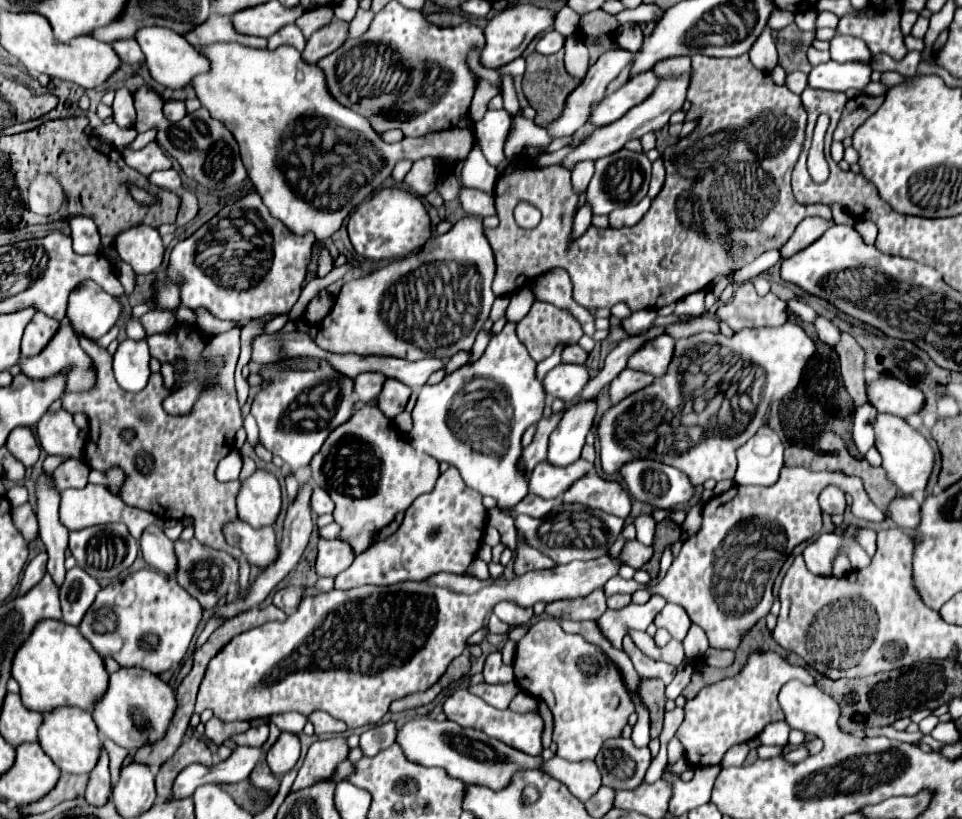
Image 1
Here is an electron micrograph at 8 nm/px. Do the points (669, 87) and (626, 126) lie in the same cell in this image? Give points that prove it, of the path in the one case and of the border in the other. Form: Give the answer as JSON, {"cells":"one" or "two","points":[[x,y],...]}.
{"cells":"one","points":[[650,110]]}

